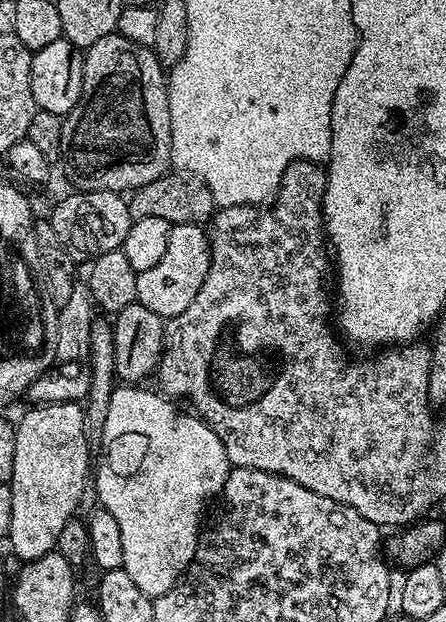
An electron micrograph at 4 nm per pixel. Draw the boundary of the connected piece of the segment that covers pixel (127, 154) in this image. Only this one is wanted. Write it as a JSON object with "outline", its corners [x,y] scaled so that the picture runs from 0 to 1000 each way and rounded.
{"outline":[[[260,50],[231,56],[222,69],[202,79],[188,80],[191,106],[186,108],[186,146],[177,153],[177,166],[157,182],[141,190],[141,230],[132,267],[146,277],[146,285],[157,291],[161,302],[173,307],[202,310],[204,307],[249,307],[251,310],[287,312],[300,304],[339,294],[339,288],[357,288],[383,272],[383,178],[379,177],[379,138],[374,135],[372,113],[352,98],[341,77],[332,72],[305,72],[294,63],[276,63],[276,56]]]}

